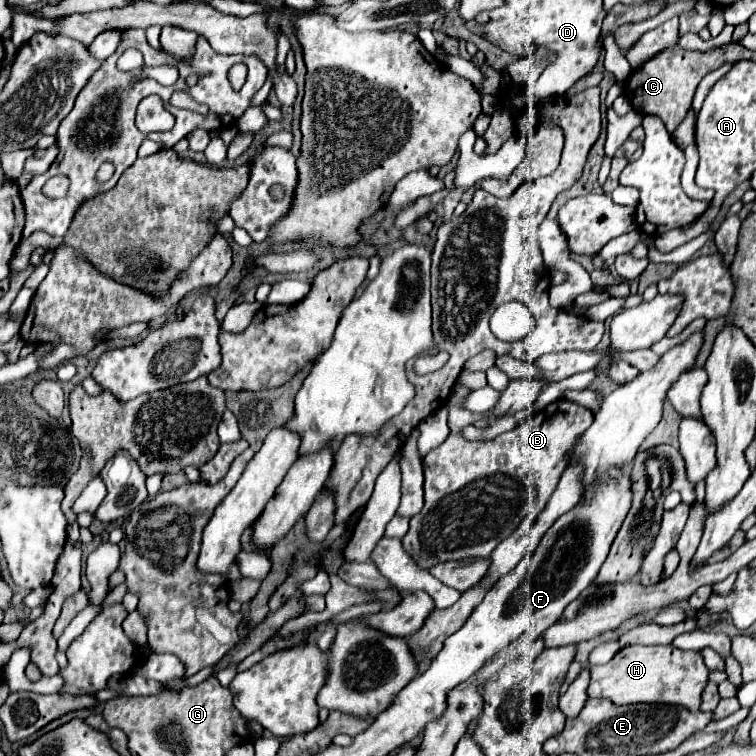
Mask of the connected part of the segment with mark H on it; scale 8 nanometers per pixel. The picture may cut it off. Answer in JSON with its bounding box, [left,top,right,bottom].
[587,644,709,710]

